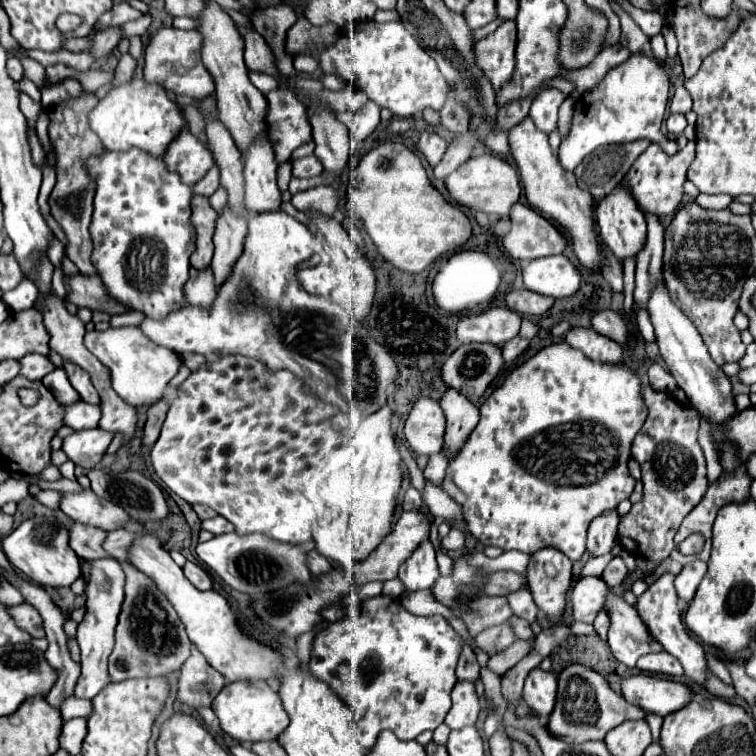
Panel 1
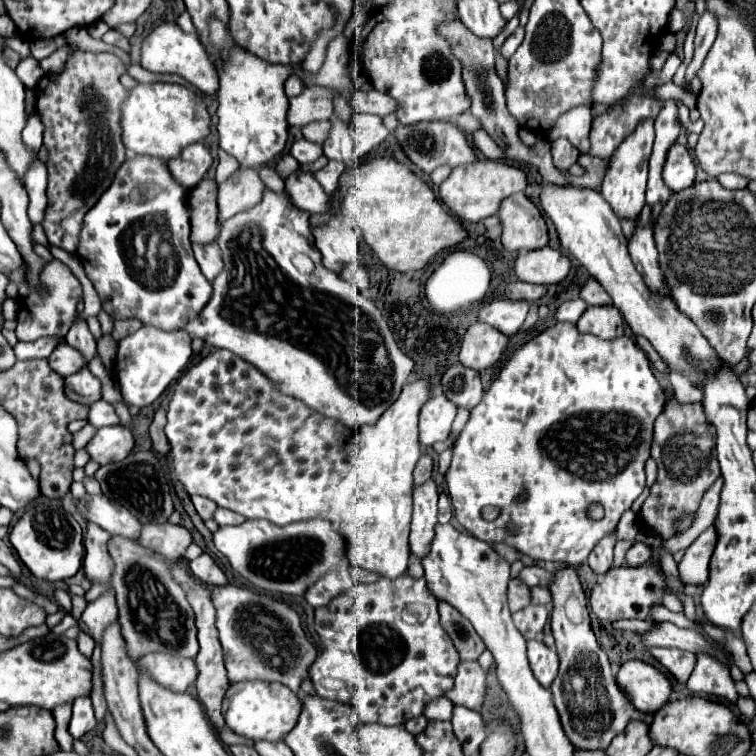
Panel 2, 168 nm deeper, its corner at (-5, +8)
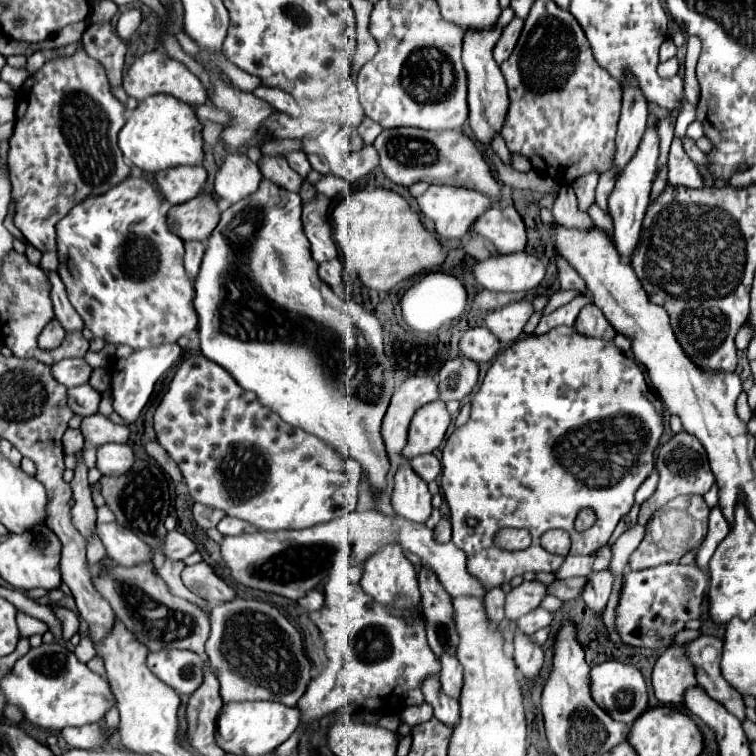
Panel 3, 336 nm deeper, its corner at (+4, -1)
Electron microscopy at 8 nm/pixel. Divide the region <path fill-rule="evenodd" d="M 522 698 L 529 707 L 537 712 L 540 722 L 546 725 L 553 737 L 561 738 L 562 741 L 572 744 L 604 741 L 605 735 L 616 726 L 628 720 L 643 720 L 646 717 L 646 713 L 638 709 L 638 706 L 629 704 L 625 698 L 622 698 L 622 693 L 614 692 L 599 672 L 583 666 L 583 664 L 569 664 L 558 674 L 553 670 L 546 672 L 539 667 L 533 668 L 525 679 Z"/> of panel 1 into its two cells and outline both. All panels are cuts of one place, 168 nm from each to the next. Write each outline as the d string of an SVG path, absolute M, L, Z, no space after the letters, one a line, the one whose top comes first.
M572 663L557 674L557 697L550 712L547 730L564 742L580 744L590 741L604 741L605 735L616 726L628 720L643 720L646 713L638 706L629 704L622 693L614 692L606 679L583 664Z
M539 667L533 668L525 679L522 698L537 712L541 723L548 723L550 712L555 707L557 697L557 674Z

